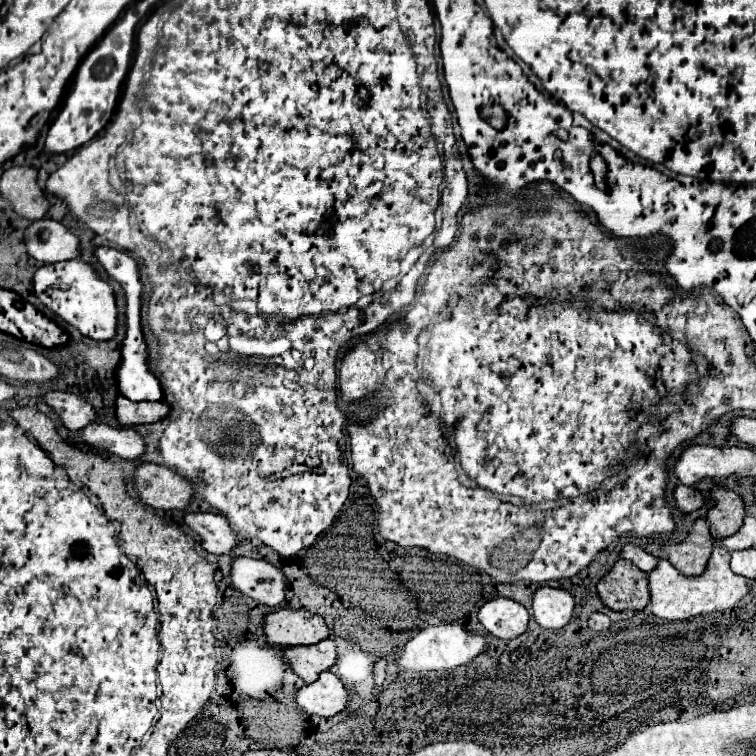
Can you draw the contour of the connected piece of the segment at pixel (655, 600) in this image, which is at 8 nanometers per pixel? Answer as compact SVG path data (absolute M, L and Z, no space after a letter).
M722 546L714 548L708 568L702 576L696 576L696 578L682 576L668 560L660 560L656 570L652 574L648 574L648 582L650 582L650 594L652 594L648 610L654 616L668 620L668 622L692 620L702 614L724 612L728 608L734 608L750 590L748 580L744 580L742 576L738 576L730 570L730 552Z

